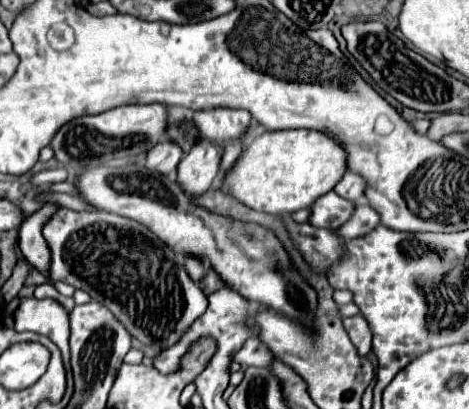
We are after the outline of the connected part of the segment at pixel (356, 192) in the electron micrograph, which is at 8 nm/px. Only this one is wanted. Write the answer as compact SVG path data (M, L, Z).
M346 172L346 176L338 182L338 186L334 190L348 200L362 202L364 190L366 190L366 180L362 180L362 176L356 176L354 172Z

